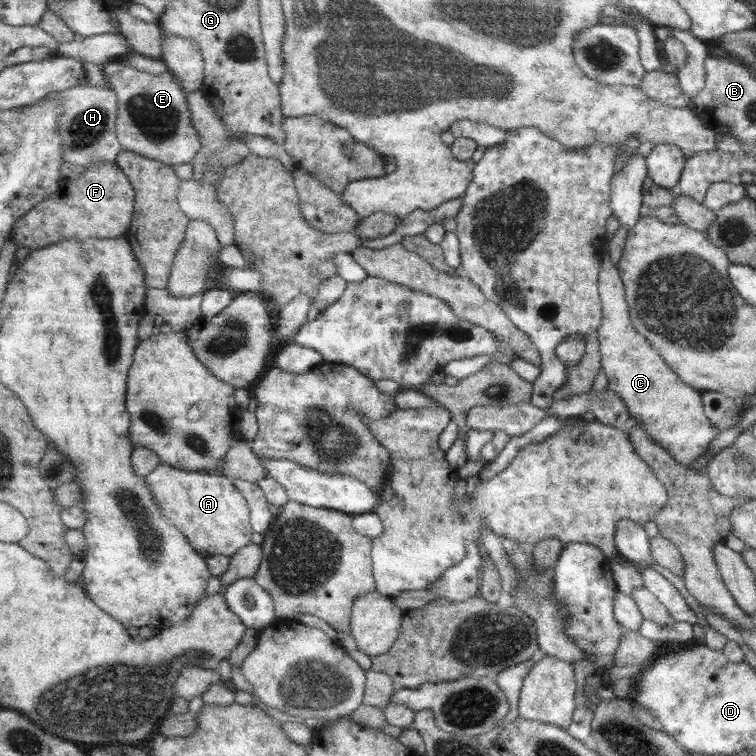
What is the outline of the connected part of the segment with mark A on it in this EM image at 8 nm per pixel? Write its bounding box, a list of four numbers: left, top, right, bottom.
[144,463,253,559]

